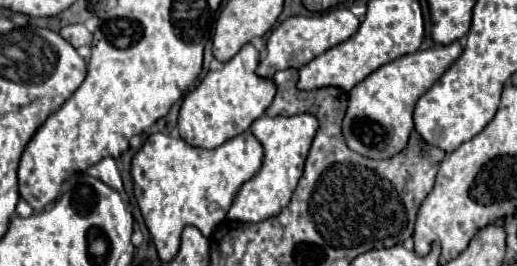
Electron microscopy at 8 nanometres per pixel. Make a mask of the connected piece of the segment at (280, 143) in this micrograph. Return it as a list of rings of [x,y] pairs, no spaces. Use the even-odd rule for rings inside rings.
[[[297,114],[297,116],[289,116],[289,118],[261,116],[251,124],[253,136],[261,142],[261,146],[265,150],[263,166],[251,180],[247,180],[239,188],[235,200],[229,208],[229,214],[227,214],[229,220],[261,222],[261,220],[267,220],[267,218],[279,214],[289,204],[293,190],[297,188],[297,182],[303,174],[303,164],[305,164],[305,158],[307,158],[307,152],[311,148],[317,128],[319,128],[319,122],[313,114]]]

